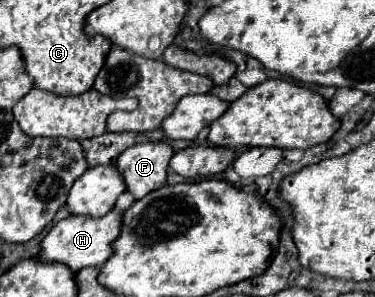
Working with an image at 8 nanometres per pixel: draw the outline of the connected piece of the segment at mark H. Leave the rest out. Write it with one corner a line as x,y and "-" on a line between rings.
115,208
109,210
109,214
105,214
101,218
69,216
65,220
57,222
49,230
49,234
43,238
39,258
45,262
63,262
75,272
79,272
81,268
87,268
87,266
103,266
109,260
109,256
113,254
111,244
117,240
117,234
121,234
121,218
123,218
123,212
115,210

